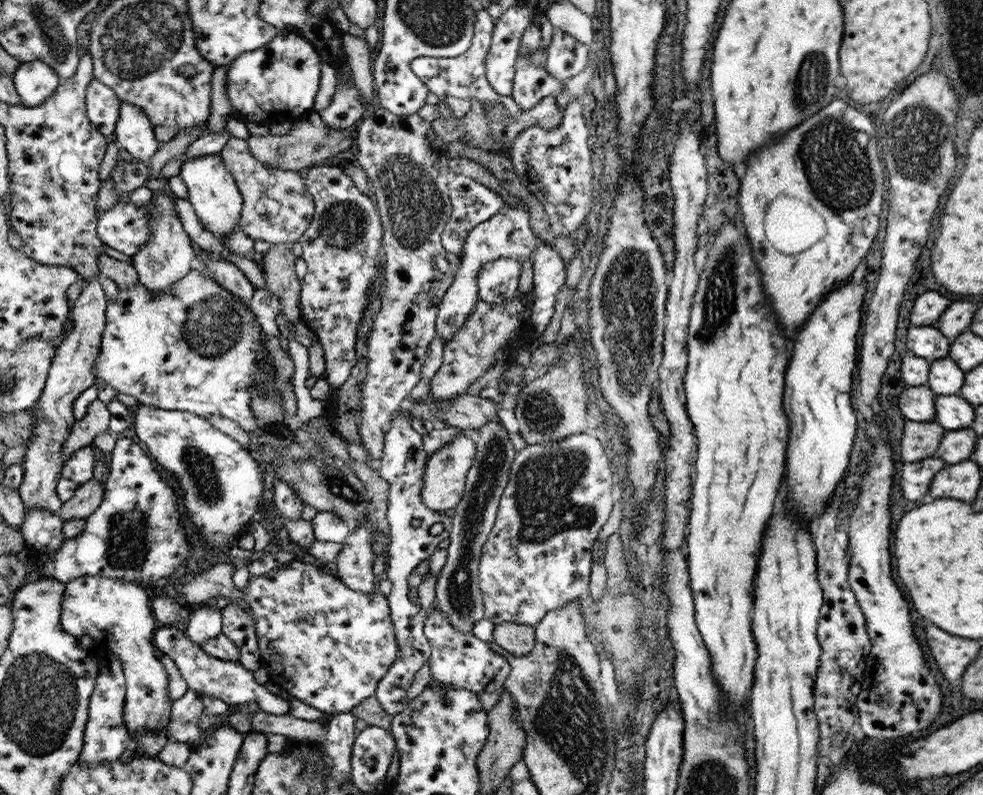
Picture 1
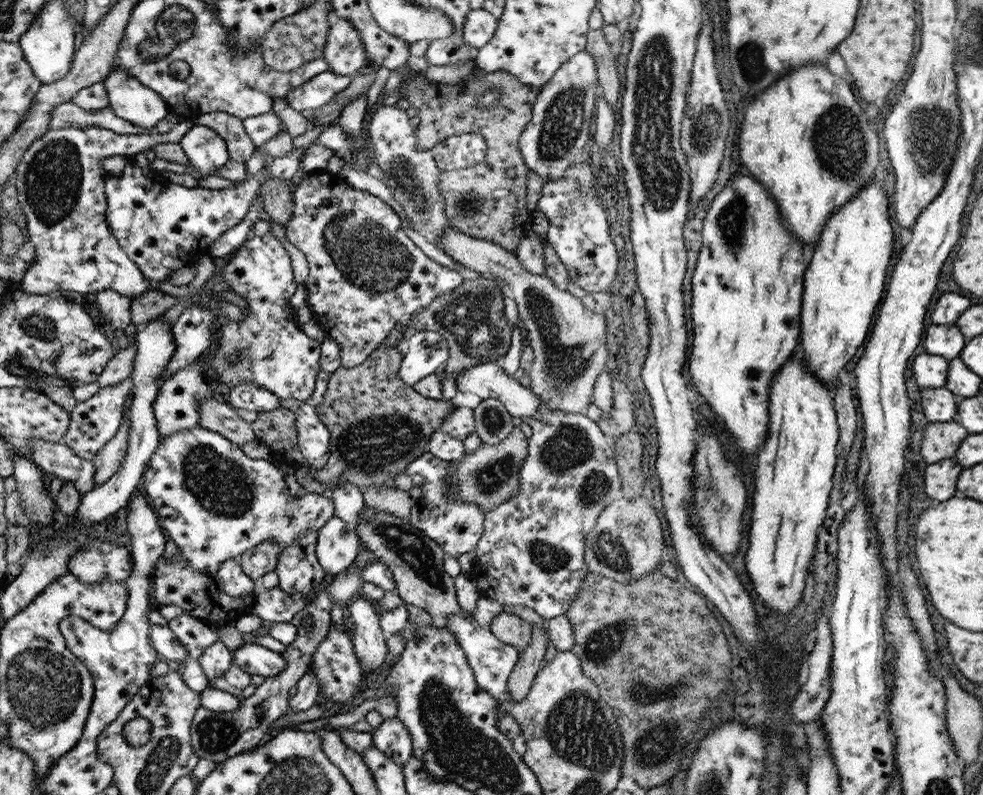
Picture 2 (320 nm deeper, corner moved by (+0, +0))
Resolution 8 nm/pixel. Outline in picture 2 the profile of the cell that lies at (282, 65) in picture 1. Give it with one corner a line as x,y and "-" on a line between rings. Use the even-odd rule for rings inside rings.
330,70
313,76
306,83
293,88
285,95
288,106
297,112
314,110
328,104
352,82
349,76
338,76

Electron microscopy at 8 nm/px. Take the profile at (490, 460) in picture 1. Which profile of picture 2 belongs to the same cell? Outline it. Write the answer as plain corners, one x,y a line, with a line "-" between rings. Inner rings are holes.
482,399
473,410
475,431
486,444
498,444
512,432
512,416
506,407
496,399

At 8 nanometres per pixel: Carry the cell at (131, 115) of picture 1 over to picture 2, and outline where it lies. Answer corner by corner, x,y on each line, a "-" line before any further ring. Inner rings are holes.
112,68
102,82
107,88
112,112
134,126
158,129
158,124
169,113
166,101
154,89
124,69

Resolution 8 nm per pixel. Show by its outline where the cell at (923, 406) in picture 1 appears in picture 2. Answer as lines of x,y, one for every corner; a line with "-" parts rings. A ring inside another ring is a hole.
946,387
922,389
922,406
930,423
946,423
955,420
959,401

